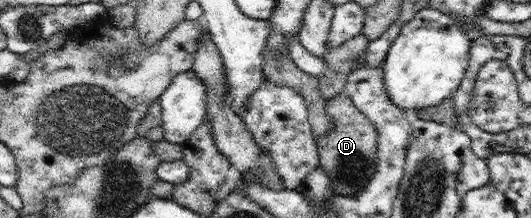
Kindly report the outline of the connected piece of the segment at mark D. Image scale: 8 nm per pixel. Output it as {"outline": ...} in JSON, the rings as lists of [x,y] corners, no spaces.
{"outline":[[[344,91],[326,101],[325,111],[332,119],[332,128],[316,140],[319,166],[330,178],[334,193],[348,197],[358,195],[377,171],[376,127]]]}

